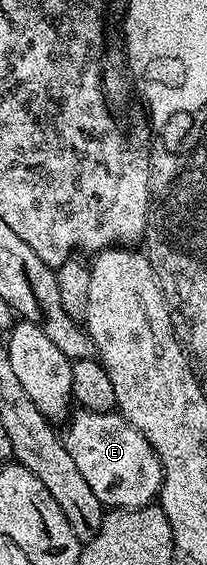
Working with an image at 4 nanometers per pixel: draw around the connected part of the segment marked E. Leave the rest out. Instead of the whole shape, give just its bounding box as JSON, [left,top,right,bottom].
[64,409,162,509]

